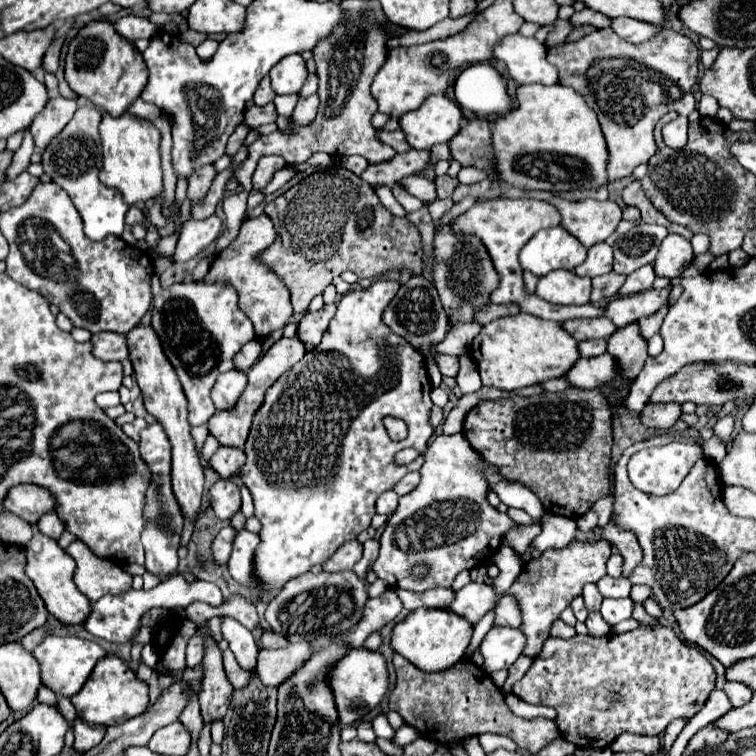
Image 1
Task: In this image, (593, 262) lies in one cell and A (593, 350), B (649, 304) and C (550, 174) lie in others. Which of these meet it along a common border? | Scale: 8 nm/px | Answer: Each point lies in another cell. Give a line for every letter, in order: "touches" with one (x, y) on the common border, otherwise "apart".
A: apart
B: apart
C: apart

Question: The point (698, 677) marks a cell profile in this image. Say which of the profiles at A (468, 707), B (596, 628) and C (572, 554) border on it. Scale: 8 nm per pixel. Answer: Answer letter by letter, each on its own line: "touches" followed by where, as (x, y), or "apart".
A: touches (557, 727)
B: touches (599, 636)
C: touches (542, 647)

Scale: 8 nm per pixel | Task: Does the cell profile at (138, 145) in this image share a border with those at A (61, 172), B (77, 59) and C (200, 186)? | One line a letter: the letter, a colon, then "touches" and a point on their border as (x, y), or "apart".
A: touches (102, 163)
B: touches (115, 116)
C: apart

